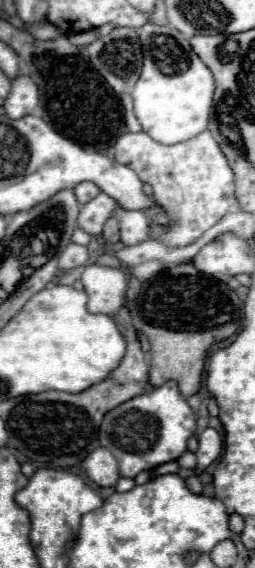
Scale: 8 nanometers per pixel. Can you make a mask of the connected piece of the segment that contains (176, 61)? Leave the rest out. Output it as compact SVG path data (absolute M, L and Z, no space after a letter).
M145 24L139 28L143 44L143 68L133 88L135 116L145 134L159 144L177 144L207 130L215 80L211 70L191 52L187 38L171 26Z

